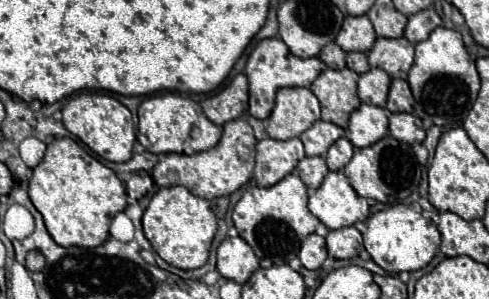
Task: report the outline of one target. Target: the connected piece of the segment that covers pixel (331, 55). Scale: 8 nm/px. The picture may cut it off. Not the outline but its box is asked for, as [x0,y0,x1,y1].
[319,42,345,70]

